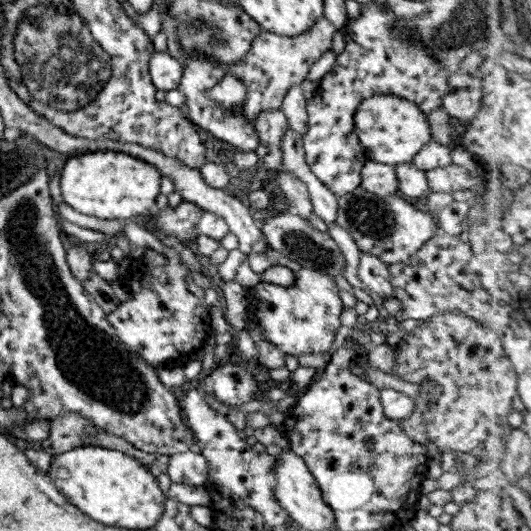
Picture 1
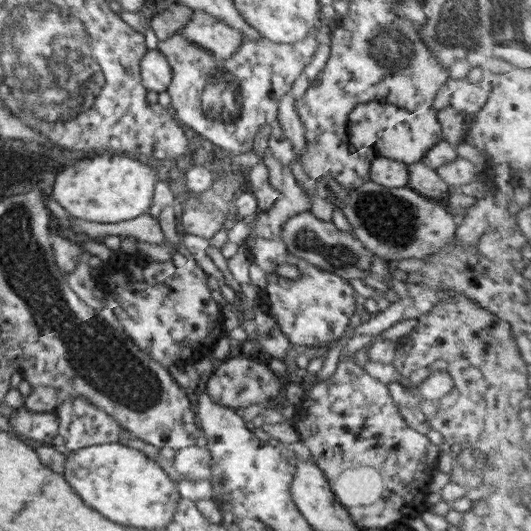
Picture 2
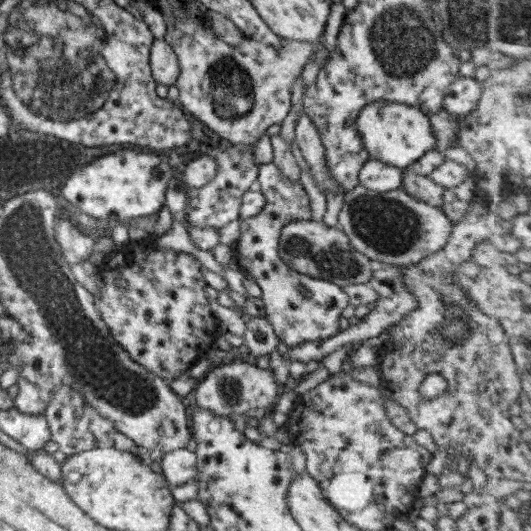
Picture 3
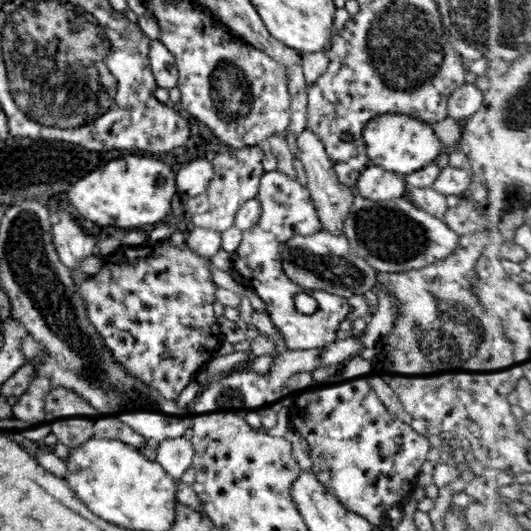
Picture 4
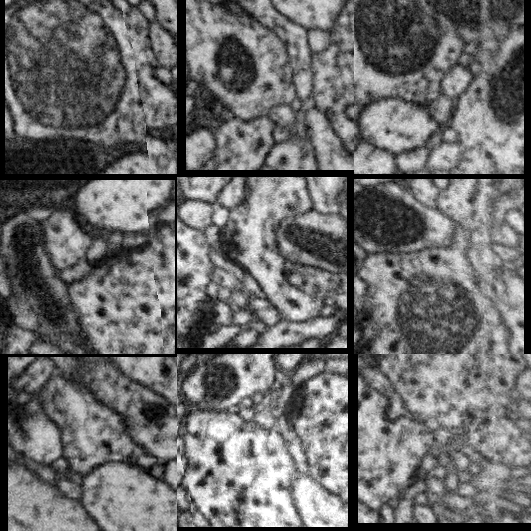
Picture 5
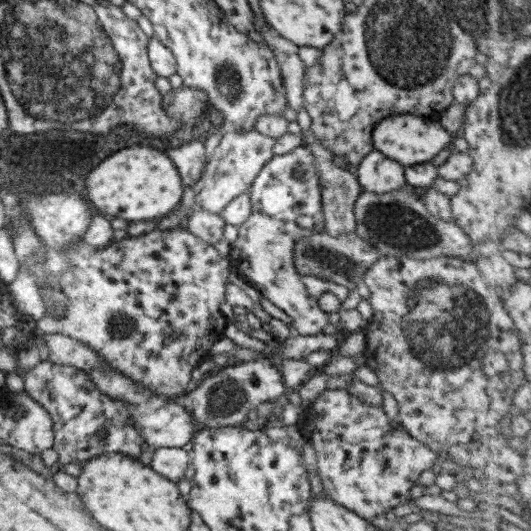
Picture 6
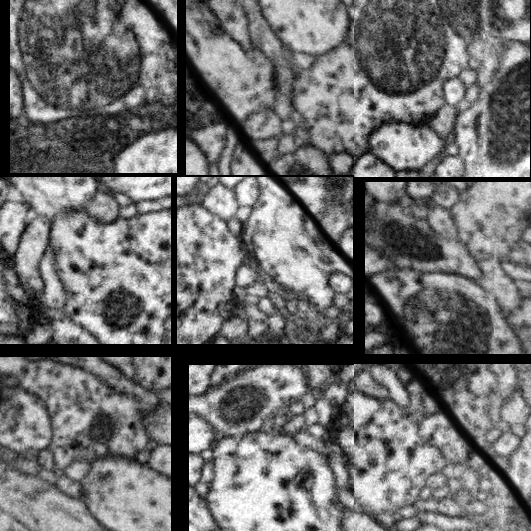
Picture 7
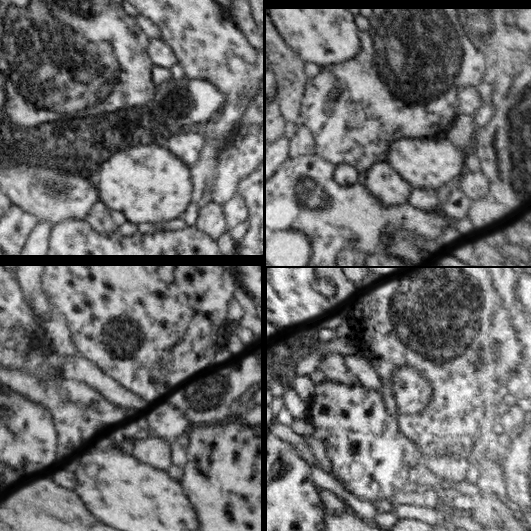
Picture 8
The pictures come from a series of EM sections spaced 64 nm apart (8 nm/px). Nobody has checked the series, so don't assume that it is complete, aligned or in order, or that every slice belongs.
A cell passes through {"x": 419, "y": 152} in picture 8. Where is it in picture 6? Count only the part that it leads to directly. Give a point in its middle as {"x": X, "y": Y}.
{"x": 410, "y": 139}

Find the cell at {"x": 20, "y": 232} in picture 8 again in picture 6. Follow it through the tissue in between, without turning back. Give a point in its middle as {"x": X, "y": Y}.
{"x": 0, "y": 255}

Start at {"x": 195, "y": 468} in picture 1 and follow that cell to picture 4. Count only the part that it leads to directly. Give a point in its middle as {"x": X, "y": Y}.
{"x": 176, "y": 455}

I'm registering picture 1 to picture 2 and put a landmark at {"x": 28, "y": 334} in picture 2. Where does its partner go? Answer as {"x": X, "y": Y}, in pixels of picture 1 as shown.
{"x": 37, "y": 330}

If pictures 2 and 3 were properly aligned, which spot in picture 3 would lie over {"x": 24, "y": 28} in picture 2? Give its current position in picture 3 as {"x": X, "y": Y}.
{"x": 33, "y": 24}

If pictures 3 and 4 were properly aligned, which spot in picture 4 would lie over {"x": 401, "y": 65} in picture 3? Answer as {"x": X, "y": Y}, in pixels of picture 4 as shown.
{"x": 402, "y": 72}

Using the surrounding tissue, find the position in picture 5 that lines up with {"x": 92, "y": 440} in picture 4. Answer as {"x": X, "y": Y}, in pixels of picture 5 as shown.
{"x": 103, "y": 461}

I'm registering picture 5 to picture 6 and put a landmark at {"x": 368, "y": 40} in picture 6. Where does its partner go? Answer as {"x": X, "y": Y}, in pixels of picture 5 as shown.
{"x": 359, "y": 28}

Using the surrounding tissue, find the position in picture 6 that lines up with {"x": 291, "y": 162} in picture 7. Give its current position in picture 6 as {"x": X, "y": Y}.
{"x": 292, "y": 157}

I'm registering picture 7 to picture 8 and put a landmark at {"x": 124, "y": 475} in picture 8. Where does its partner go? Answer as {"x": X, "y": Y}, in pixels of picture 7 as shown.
{"x": 135, "y": 484}

